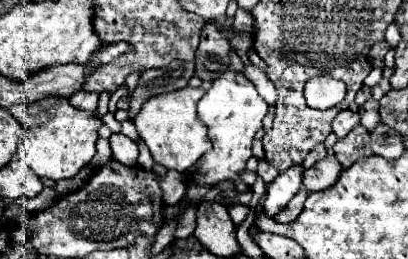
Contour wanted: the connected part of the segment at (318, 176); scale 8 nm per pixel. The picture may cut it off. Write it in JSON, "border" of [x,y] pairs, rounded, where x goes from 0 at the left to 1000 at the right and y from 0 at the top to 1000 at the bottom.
{"border":[[[794,606],[770,645],[745,660],[745,730],[755,745],[794,737],[828,699],[833,668],[838,668],[838,637],[828,629],[828,614],[824,606]]]}

